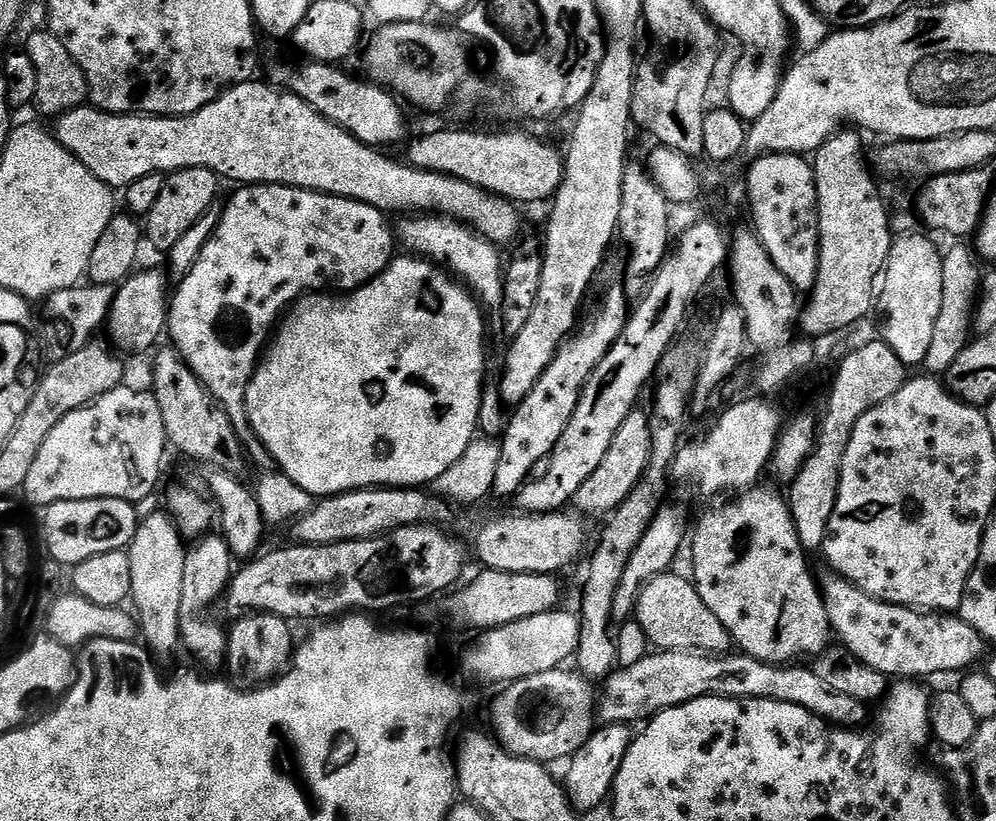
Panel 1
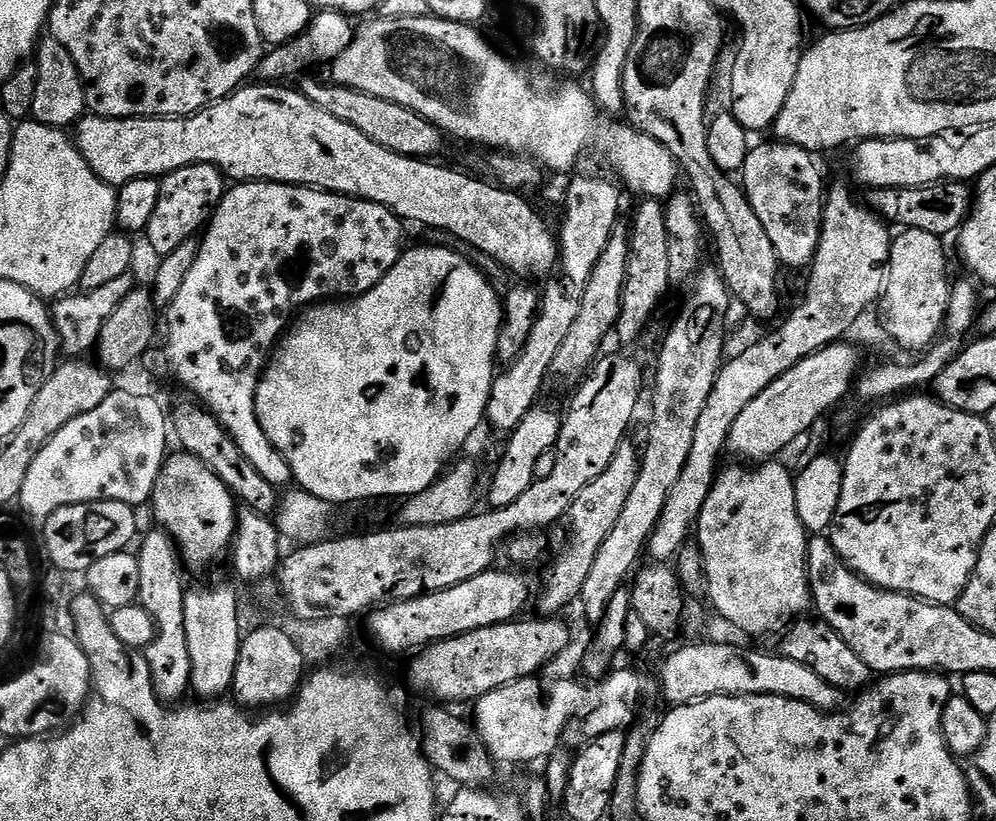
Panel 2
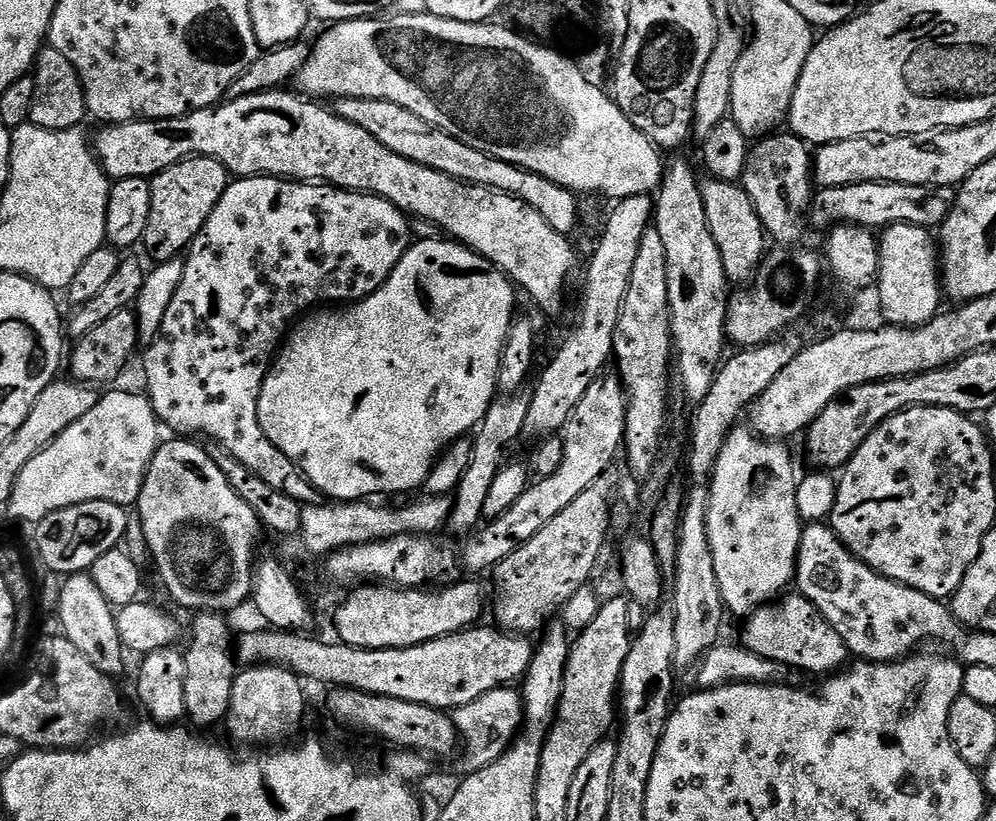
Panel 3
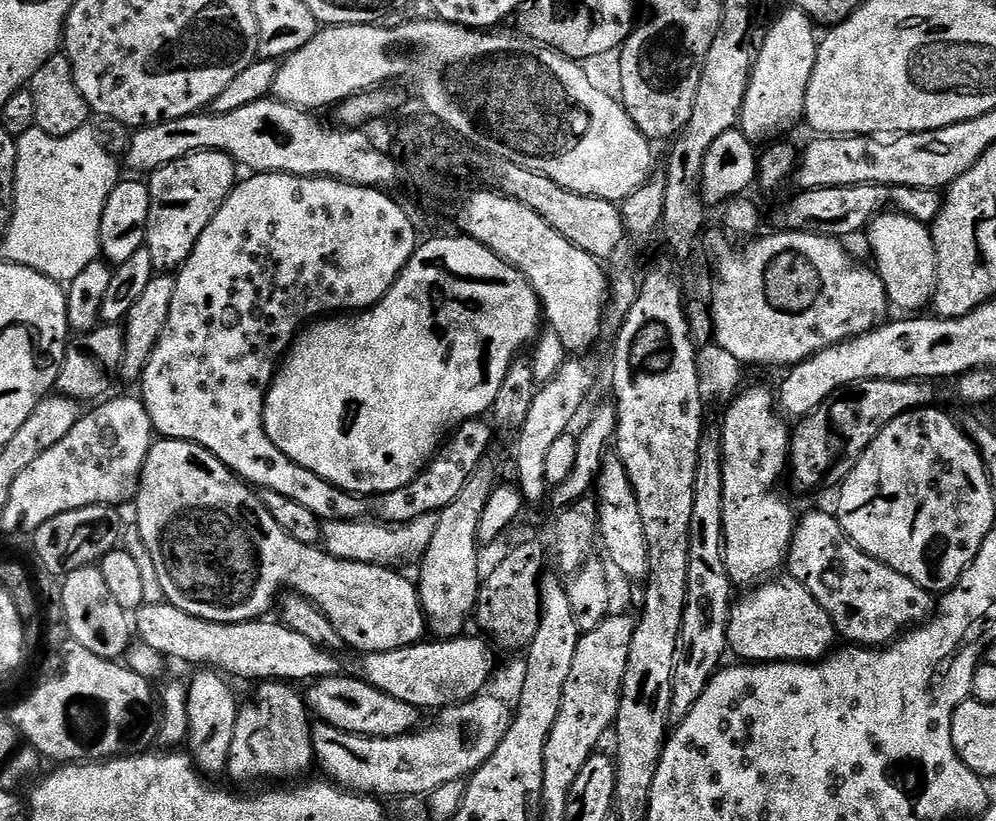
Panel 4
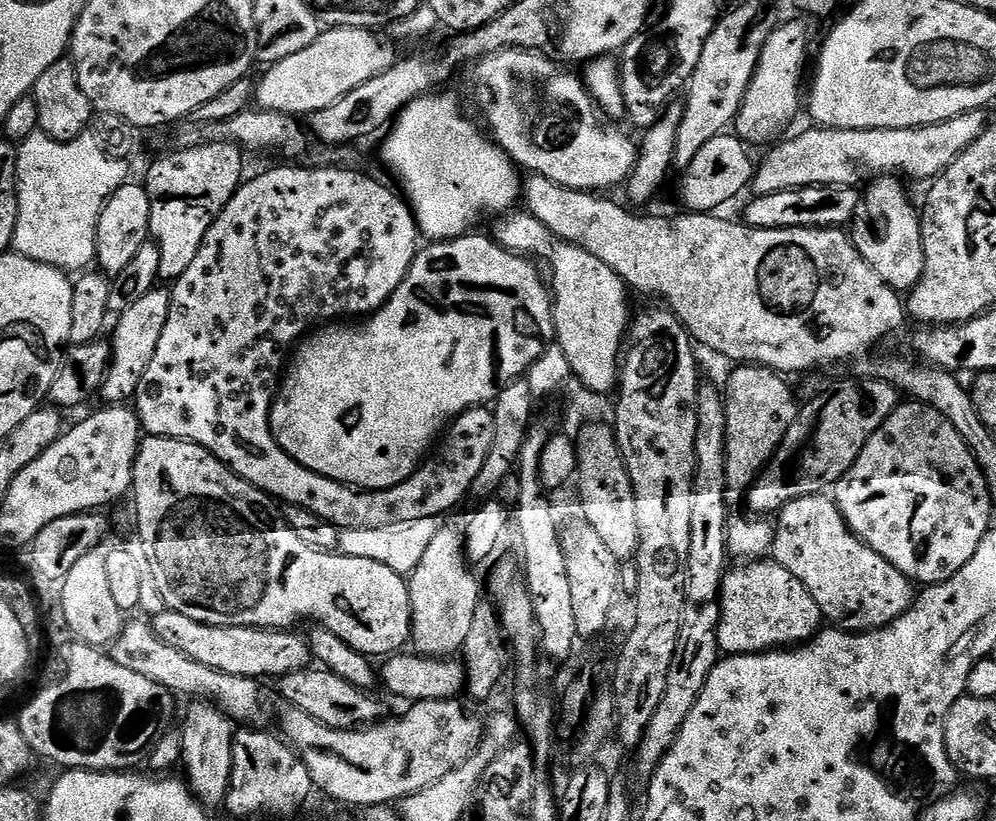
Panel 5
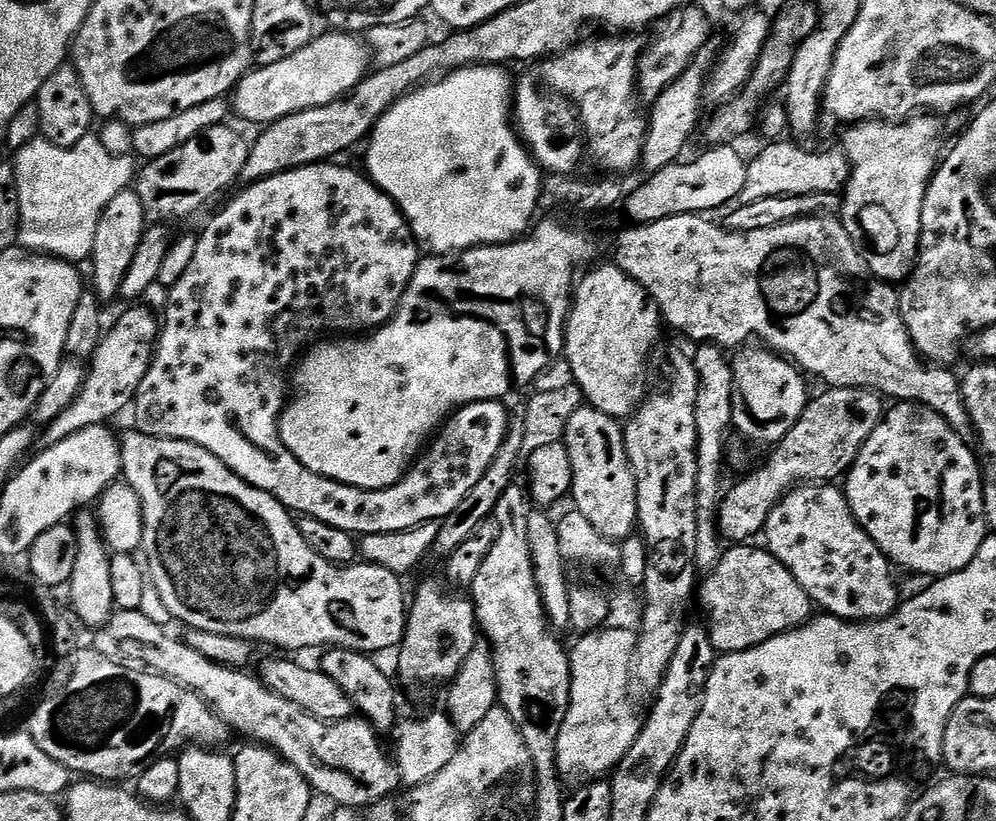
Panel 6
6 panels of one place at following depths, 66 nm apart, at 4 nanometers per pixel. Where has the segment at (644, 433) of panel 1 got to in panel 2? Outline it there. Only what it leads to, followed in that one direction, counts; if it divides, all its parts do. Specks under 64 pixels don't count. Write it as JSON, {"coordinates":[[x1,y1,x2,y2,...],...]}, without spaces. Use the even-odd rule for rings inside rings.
{"coordinates":[[626,442,622,446,618,446,618,451,614,453,614,459,611,460,610,466,606,470,602,470,602,474,598,474,598,478,594,478,594,482,590,482,590,486,586,486,586,490,582,490,582,494,578,494,578,498,574,498,572,509,566,517,566,525,572,533,568,536,568,541,564,544,564,549,560,552,560,557,552,564,552,573,544,580,544,593,540,596,540,608,545,617,552,618,567,606,568,603,579,601,582,586,586,586,586,578,590,578,590,570,594,567,594,558,598,558,598,550,602,550,602,542,606,542,606,534,610,534,610,530,614,530,618,517,622,515,622,506,626,506,626,498,630,498,630,490,634,490,634,482,640,473,641,453,638,448,632,445,632,442]]}

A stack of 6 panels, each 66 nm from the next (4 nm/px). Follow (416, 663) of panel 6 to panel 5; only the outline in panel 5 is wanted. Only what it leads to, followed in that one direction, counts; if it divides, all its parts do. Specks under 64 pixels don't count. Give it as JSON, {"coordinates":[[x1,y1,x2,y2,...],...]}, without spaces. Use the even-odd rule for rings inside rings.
{"coordinates":[[442,526,406,580,412,607,410,644,419,655,442,660,463,653,474,614,482,602,480,580,472,572,475,572,473,565,464,553,463,531,459,527]]}

